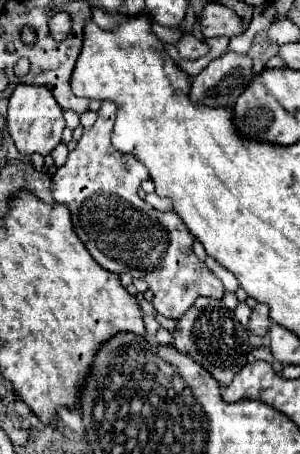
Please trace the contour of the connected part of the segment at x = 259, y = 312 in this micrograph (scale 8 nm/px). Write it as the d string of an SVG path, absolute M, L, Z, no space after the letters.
M258 303L254 309L252 309L252 315L250 315L250 321L248 321L248 327L254 335L266 335L268 333L268 327L270 327L270 317L268 317L268 305L264 303Z

